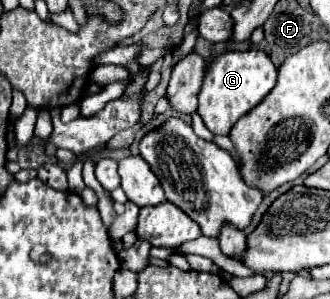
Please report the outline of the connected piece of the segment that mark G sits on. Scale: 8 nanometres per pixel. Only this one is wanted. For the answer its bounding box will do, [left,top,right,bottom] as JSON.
[198,47,278,135]

